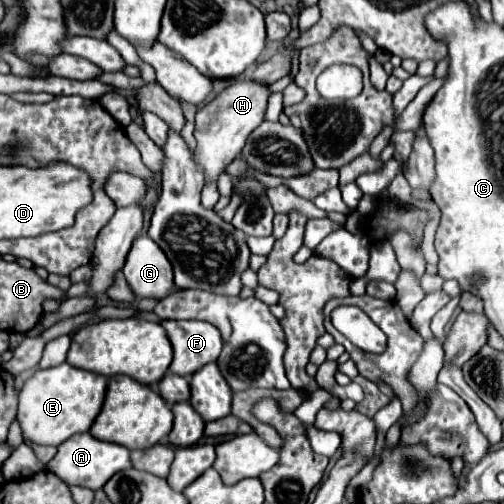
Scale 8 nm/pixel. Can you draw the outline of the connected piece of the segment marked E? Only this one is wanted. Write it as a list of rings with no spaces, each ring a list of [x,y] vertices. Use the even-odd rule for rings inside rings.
[[[69,363],[37,371],[19,393],[17,419],[23,435],[39,445],[61,445],[75,433],[85,433],[101,411],[107,389],[107,377],[71,367]]]

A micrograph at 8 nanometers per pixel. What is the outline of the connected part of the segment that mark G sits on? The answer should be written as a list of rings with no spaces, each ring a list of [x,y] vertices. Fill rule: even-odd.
[[[147,235],[133,241],[123,275],[131,289],[143,297],[163,299],[173,287],[173,269],[165,253]]]

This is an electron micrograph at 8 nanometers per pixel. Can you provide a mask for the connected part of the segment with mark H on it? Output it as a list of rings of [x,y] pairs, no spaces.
[[[241,79],[241,81],[235,81],[231,87],[227,87],[203,109],[199,109],[197,121],[195,121],[195,141],[197,141],[195,163],[205,177],[205,183],[215,183],[217,177],[225,173],[227,165],[241,155],[241,149],[245,147],[247,137],[263,121],[267,99],[269,99],[267,87],[259,83],[251,83],[251,79]]]

